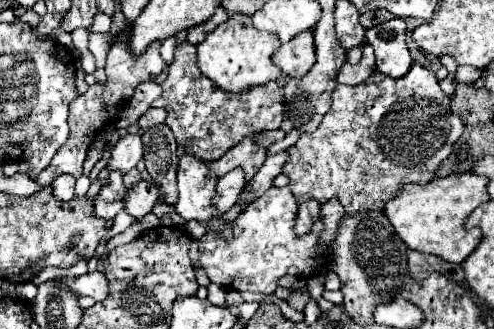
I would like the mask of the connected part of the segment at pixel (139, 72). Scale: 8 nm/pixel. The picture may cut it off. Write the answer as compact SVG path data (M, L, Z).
M156 41L154 45L148 47L148 51L140 57L134 57L128 49L128 43L116 43L112 45L110 53L108 53L108 59L106 59L106 85L92 85L84 95L80 95L72 105L70 105L70 117L68 117L68 123L70 123L70 139L56 151L50 167L38 175L38 183L42 187L50 185L58 175L72 175L72 177L80 177L82 175L82 163L86 159L86 151L90 147L90 143L96 139L96 133L100 133L104 127L108 127L116 113L118 113L118 107L124 105L122 101L128 101L132 95L134 95L134 89L136 85L140 83L146 83L146 81L154 81L164 69L164 61L160 57L160 41Z

